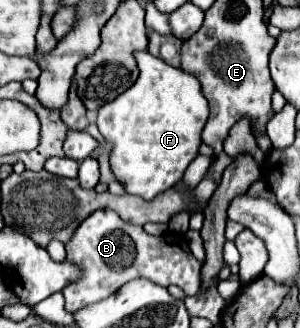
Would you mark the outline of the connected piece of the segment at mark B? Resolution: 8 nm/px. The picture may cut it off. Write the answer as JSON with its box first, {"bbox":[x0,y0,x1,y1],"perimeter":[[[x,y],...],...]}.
{"bbox":[61,210,203,312],"perimeter":[[[97,210],[81,222],[73,238],[65,244],[67,262],[81,268],[81,278],[61,290],[65,296],[65,310],[75,312],[91,302],[103,300],[117,292],[133,278],[149,278],[159,286],[179,286],[187,296],[201,286],[203,264],[191,254],[183,236],[151,236],[143,226],[123,222],[113,210]]]}

